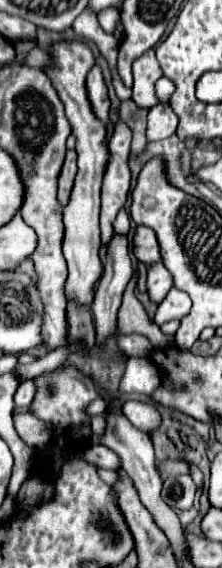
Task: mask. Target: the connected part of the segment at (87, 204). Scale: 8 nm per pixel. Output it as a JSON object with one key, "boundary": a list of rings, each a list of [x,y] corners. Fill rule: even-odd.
{"boundary":[[[57,42],[53,46],[53,68],[47,70],[47,76],[51,78],[63,106],[65,114],[71,122],[73,134],[77,136],[77,178],[75,186],[69,198],[69,204],[63,210],[63,224],[65,224],[65,238],[63,238],[63,254],[69,266],[69,276],[65,282],[65,298],[69,302],[79,302],[91,306],[93,302],[93,292],[97,278],[101,276],[101,260],[99,260],[99,192],[101,192],[101,180],[105,174],[105,164],[107,164],[107,148],[103,146],[105,140],[105,126],[95,118],[91,112],[89,100],[87,100],[87,90],[85,90],[85,76],[95,64],[95,56],[91,48],[83,42]]]}

